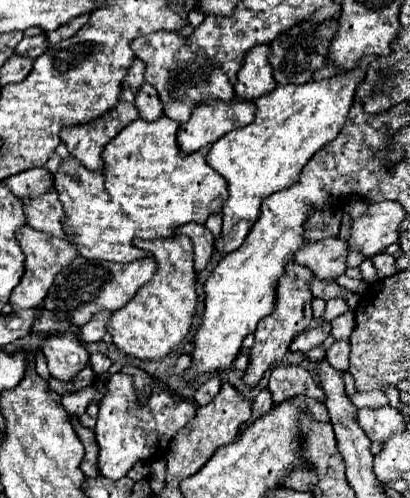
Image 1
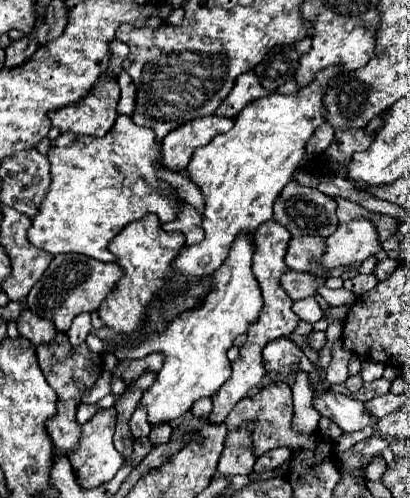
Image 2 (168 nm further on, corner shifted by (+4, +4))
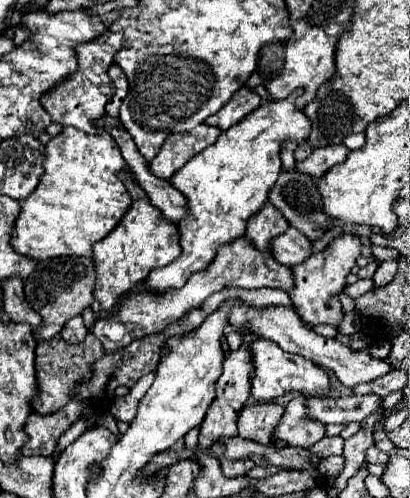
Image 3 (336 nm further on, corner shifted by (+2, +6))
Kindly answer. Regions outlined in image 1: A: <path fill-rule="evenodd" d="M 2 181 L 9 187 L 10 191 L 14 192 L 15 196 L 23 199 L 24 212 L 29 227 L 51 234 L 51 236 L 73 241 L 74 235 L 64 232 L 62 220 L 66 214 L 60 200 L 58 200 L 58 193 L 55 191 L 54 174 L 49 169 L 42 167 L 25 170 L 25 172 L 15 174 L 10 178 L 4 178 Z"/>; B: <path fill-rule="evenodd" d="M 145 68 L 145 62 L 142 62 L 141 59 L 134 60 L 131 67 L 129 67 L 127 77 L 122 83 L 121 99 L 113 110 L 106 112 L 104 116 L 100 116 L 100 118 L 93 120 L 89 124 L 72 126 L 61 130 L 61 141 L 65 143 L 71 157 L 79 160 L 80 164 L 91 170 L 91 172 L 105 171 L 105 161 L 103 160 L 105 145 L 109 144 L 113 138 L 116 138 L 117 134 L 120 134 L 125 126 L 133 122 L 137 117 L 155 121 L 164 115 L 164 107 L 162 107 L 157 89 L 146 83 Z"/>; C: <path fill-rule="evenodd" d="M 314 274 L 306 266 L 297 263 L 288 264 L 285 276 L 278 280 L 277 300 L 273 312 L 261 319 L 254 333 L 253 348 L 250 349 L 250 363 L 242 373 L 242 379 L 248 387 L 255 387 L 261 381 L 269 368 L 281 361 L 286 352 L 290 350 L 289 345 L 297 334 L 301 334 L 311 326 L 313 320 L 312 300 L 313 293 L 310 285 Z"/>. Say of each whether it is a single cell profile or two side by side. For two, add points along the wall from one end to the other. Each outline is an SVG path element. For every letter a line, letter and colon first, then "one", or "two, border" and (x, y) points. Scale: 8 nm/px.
A: two, border (54, 190), (37, 197), (25, 197), (23, 199)
B: two, border (145, 83), (138, 89), (134, 99), (134, 104), (140, 116)
C: one

